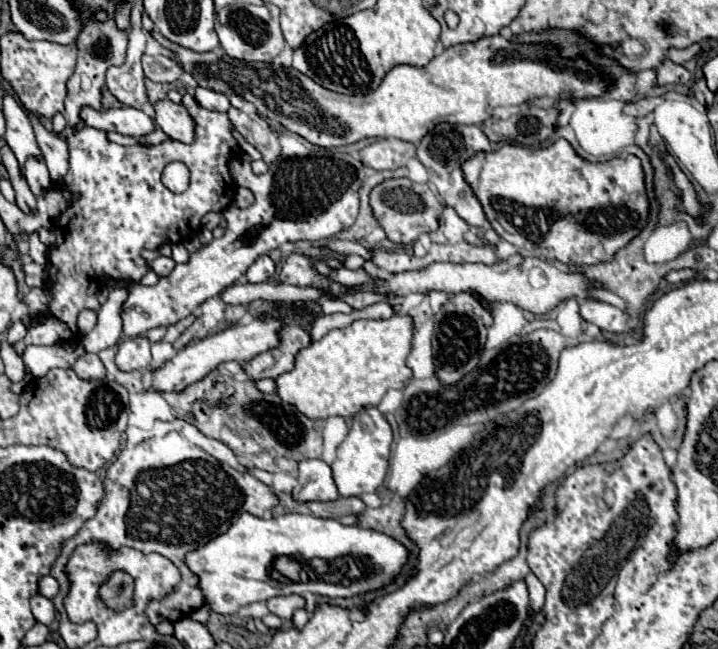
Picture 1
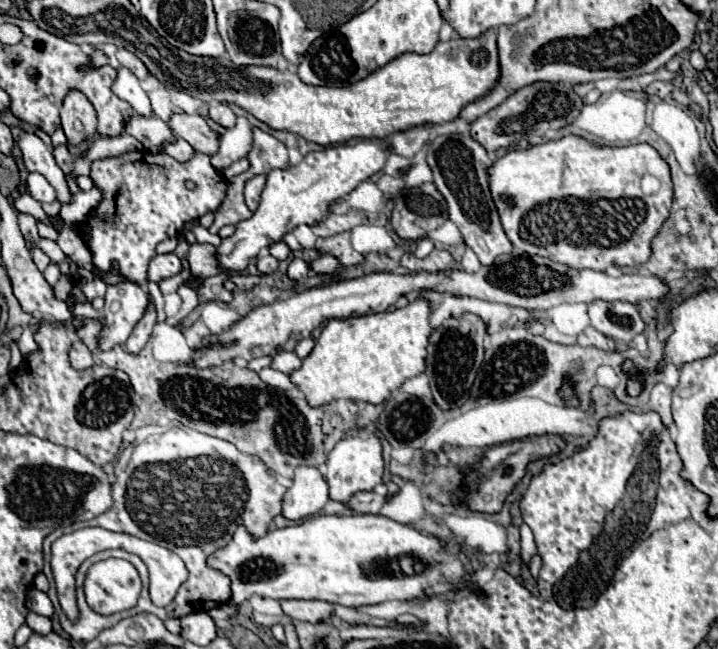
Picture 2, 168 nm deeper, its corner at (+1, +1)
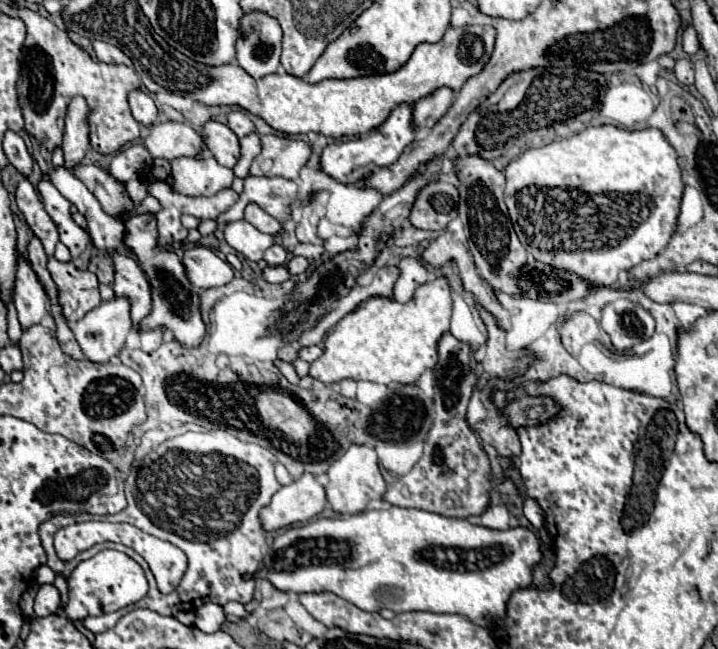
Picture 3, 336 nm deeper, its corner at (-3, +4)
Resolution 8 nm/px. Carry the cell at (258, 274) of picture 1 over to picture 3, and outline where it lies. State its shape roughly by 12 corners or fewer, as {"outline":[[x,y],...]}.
{"outline":[[274,244],[266,250],[268,266],[286,264],[286,250]]}

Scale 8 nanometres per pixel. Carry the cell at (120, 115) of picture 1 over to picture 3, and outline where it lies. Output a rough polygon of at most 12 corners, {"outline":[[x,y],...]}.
{"outline":[[156,122],[144,138],[152,158],[196,156],[202,136],[184,122]]}

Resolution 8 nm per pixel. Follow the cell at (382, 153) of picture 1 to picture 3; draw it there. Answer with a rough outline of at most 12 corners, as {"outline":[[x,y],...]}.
{"outline":[[438,88],[418,100],[414,126],[432,128],[450,108],[454,92]]}

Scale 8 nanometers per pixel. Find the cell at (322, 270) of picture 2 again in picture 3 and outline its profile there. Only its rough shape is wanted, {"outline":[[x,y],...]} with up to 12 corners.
{"outline":[[294,256],[288,270],[294,276],[304,274],[310,266],[306,258]]}

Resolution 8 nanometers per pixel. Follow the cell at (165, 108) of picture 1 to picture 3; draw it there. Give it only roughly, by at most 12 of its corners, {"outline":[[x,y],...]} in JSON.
{"outline":[[226,124],[202,126],[204,146],[218,164],[232,168],[238,138]]}

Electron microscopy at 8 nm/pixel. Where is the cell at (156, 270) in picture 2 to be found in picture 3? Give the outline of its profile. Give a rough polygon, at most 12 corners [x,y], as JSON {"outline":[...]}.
{"outline":[[208,248],[180,254],[188,280],[198,288],[224,286],[230,264]]}

